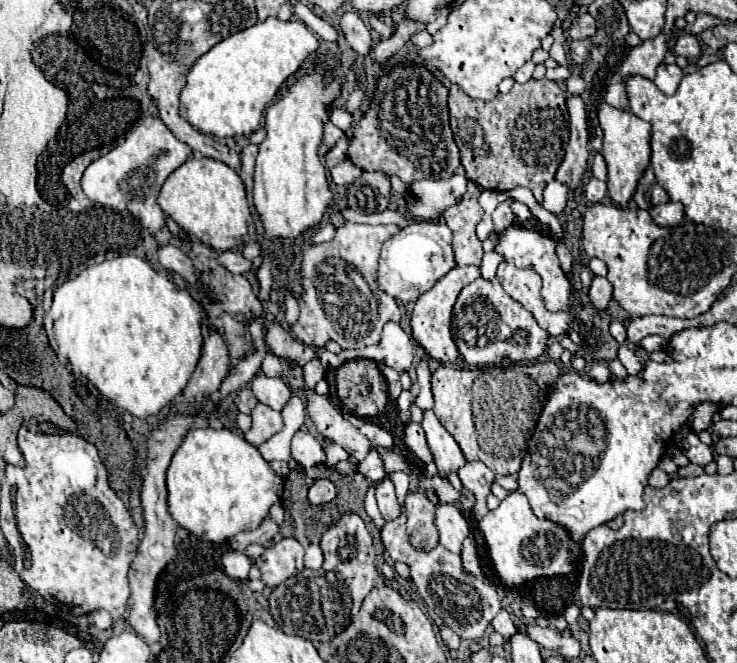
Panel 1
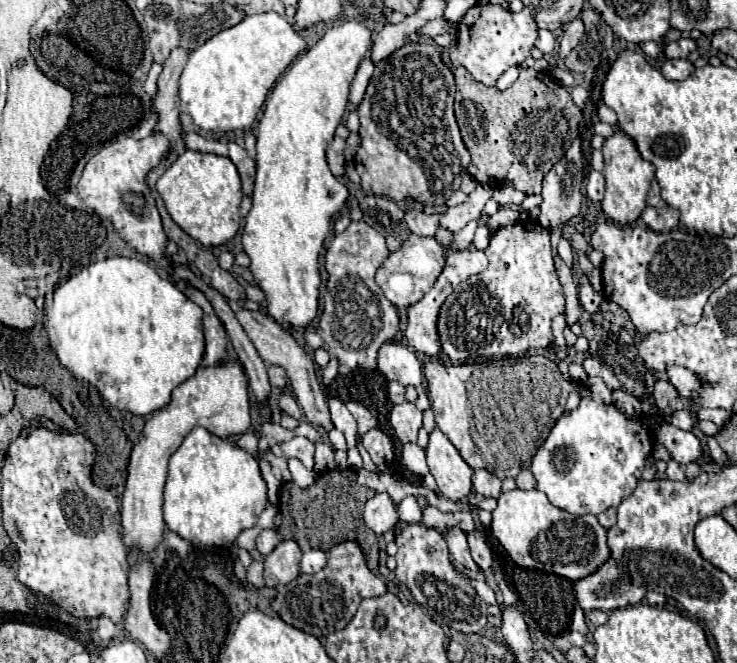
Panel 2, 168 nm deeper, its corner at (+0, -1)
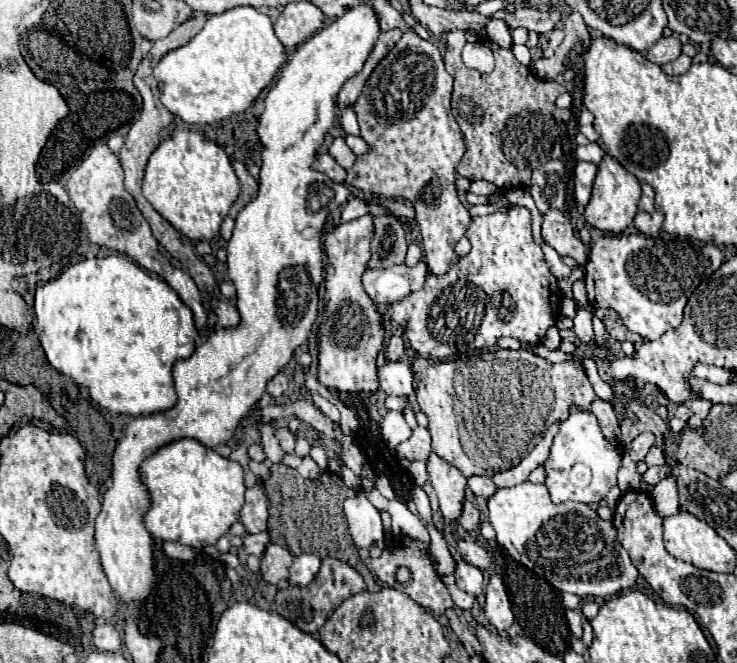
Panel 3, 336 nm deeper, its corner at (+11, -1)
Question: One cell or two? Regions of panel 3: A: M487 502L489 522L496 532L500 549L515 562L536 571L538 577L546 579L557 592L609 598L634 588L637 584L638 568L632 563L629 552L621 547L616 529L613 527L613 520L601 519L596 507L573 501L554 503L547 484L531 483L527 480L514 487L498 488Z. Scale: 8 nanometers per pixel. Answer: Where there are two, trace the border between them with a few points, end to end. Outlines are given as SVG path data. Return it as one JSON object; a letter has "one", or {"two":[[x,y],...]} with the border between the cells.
{"A":"one"}

